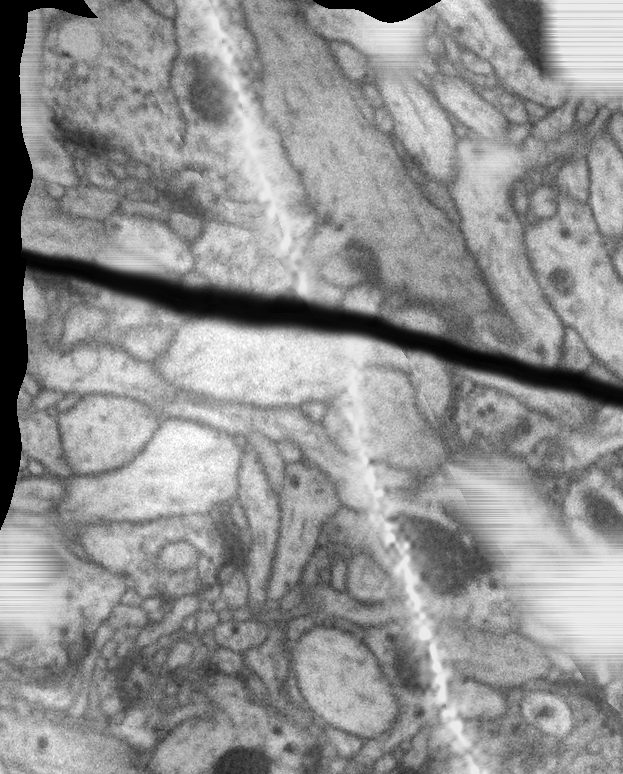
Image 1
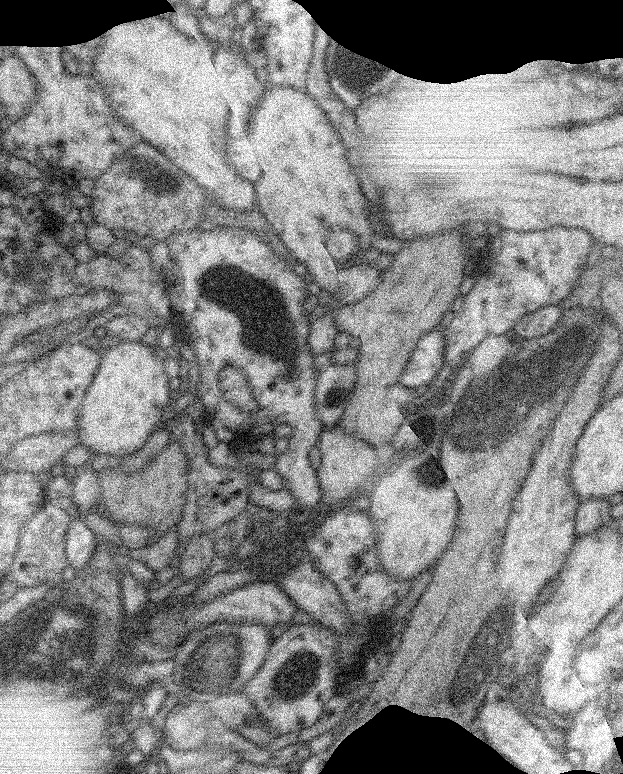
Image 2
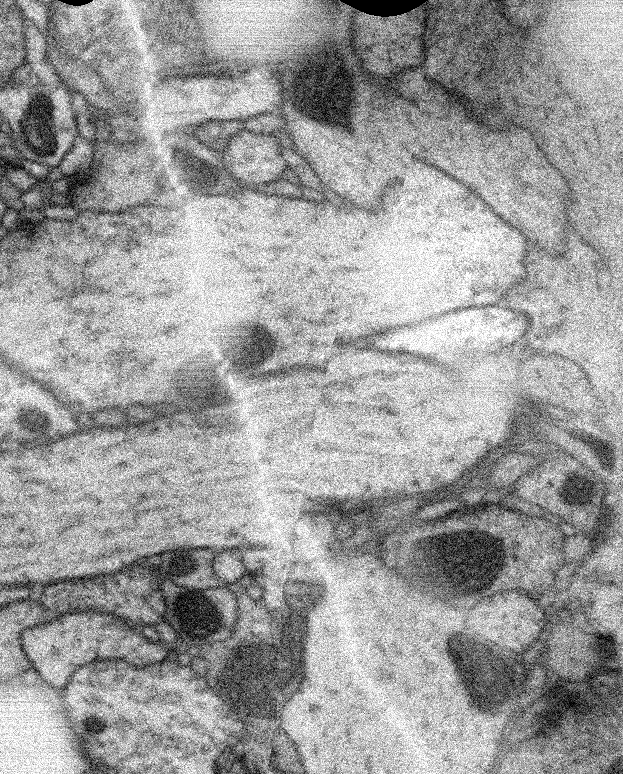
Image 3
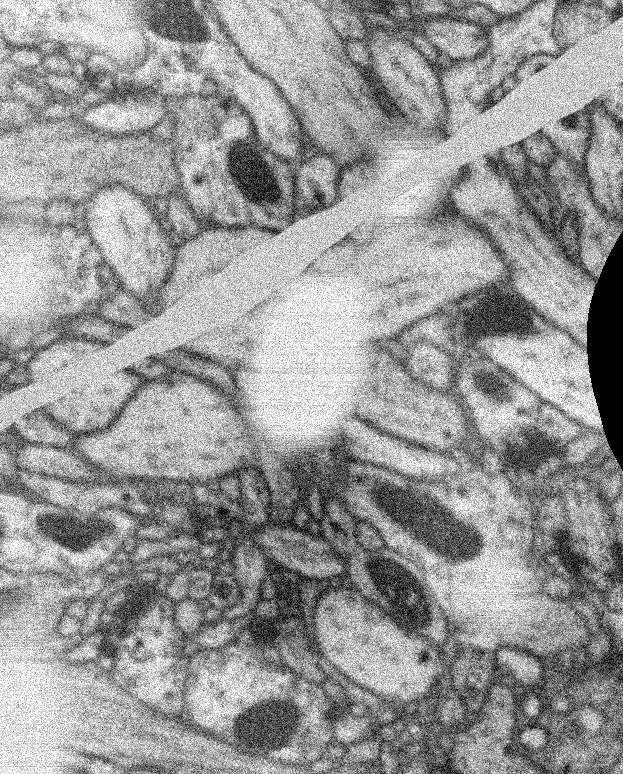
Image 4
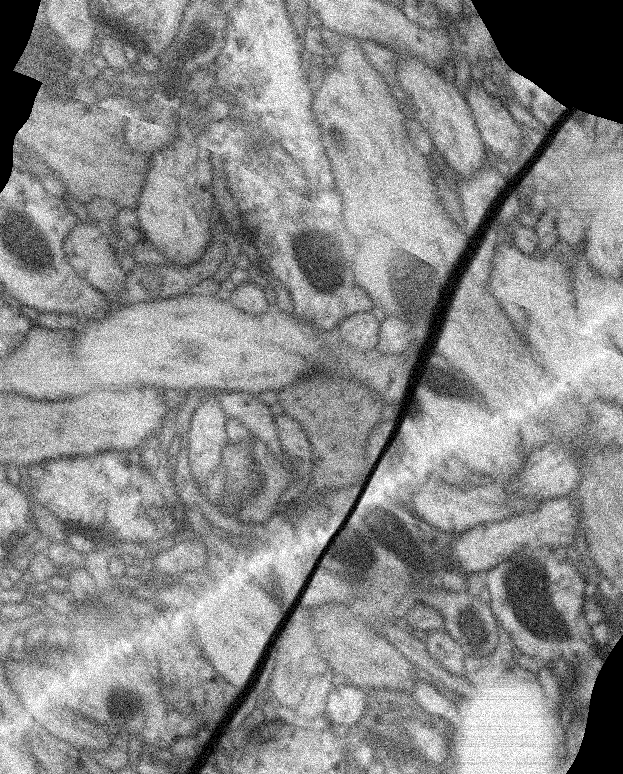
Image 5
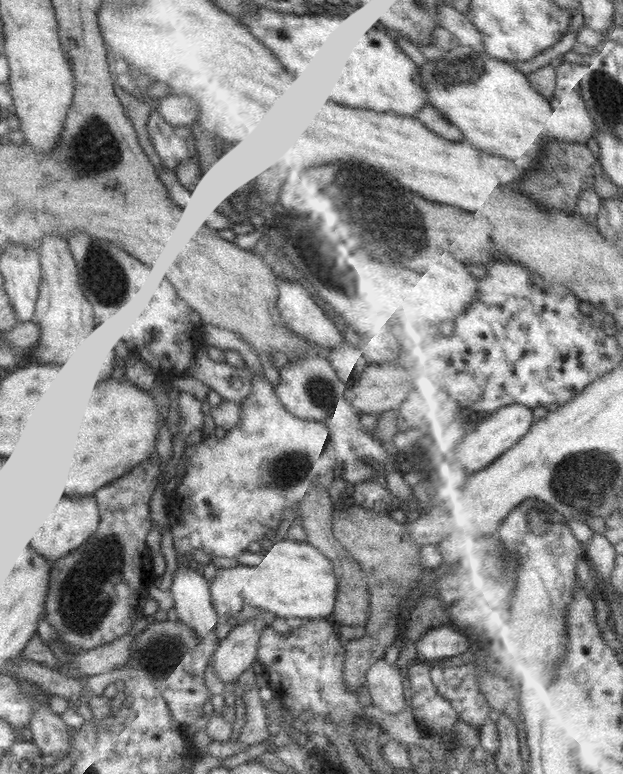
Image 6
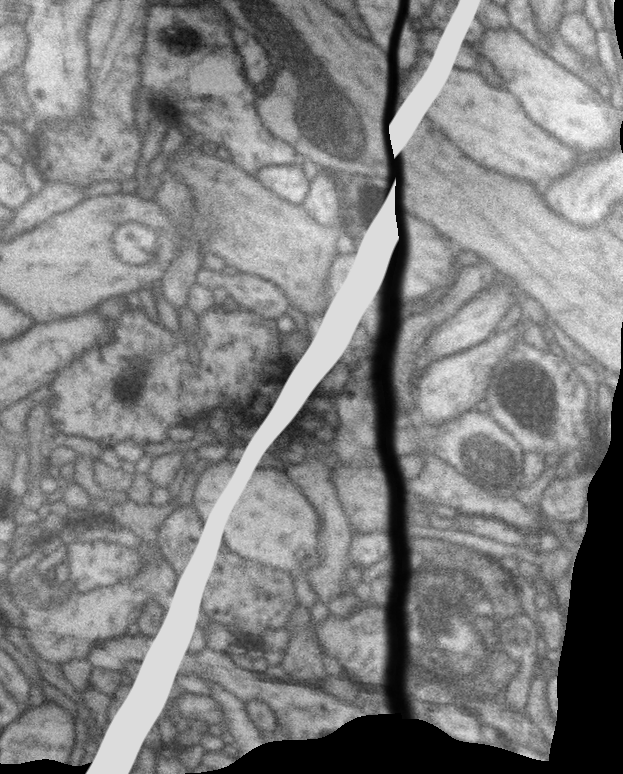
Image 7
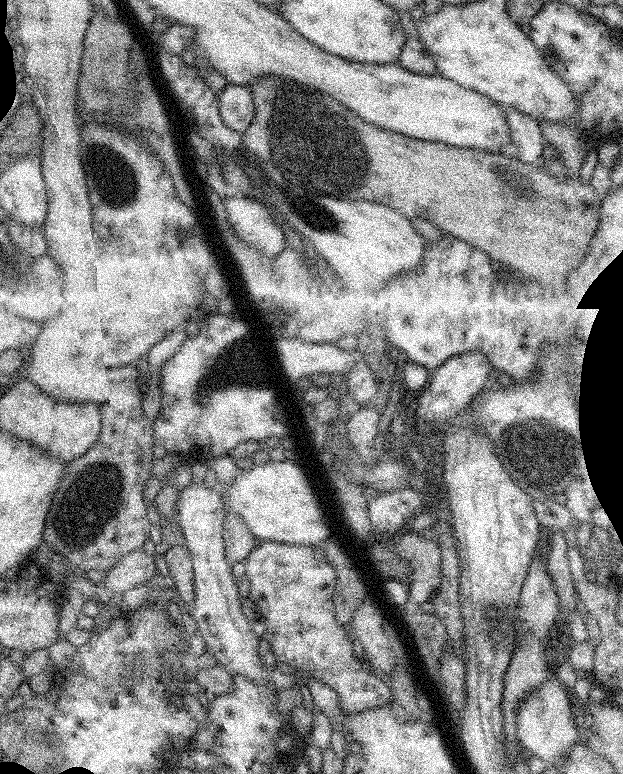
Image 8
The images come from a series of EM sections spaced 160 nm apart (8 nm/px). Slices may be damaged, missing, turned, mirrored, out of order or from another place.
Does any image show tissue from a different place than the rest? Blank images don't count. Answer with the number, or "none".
3

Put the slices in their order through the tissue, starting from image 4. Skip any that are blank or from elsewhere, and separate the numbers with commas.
4, 1, 5, 7, 2, 8, 6

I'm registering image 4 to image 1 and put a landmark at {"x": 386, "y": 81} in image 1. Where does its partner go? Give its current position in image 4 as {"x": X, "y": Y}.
{"x": 346, "y": 5}

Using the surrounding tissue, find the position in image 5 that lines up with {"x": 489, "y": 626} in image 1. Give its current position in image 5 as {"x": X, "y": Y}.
{"x": 388, "y": 643}

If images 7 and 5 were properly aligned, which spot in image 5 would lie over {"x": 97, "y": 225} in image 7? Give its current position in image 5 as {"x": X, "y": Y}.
{"x": 166, "y": 328}

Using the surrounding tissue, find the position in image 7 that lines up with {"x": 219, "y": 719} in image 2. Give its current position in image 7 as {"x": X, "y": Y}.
{"x": 556, "y": 460}

